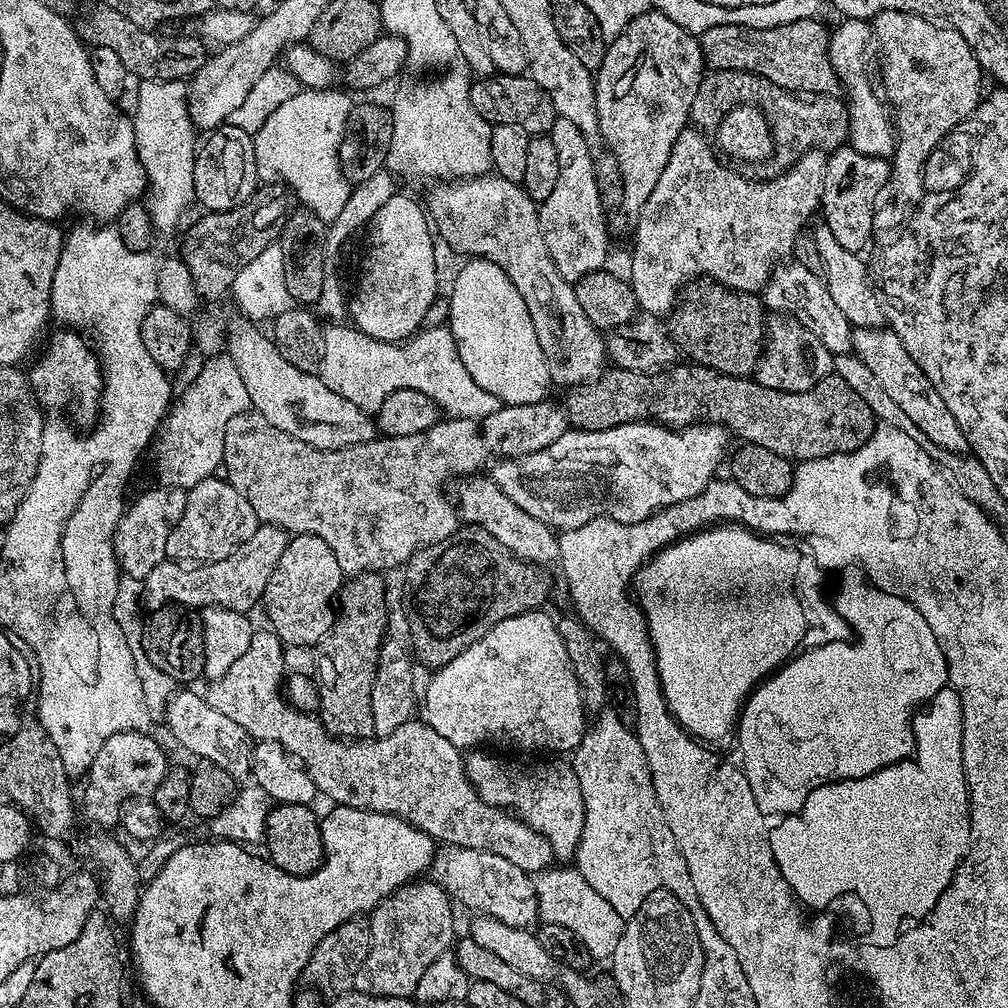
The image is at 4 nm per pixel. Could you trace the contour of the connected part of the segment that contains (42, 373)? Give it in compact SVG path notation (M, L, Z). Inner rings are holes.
M62 330L52 336L48 349L40 356L40 361L30 371L32 392L45 409L64 408L75 396L80 396L80 420L84 426L97 423L100 411L100 397L104 390L104 374L100 361L89 341L83 340L76 330Z

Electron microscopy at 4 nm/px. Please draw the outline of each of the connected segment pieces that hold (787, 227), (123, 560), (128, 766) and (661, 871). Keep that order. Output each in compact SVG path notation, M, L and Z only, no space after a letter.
M689 126L684 129L682 134L678 134L678 138L674 142L674 146L670 150L670 159L667 160L662 174L658 177L658 182L651 192L650 198L646 198L646 206L642 206L639 216L635 217L636 224L636 241L632 244L632 276L630 275L630 283L634 290L634 298L641 313L664 318L671 313L678 297L681 295L682 289L693 278L700 278L705 272L709 281L722 284L725 288L732 288L735 292L745 294L756 294L763 289L764 285L772 278L774 269L778 262L783 261L789 255L794 246L795 236L809 227L808 219L812 214L821 207L820 199L824 193L824 183L826 182L826 166L828 165L829 153L819 150L811 152L802 152L795 157L796 165L793 168L785 170L781 176L776 176L773 180L747 180L744 176L739 176L732 168L720 164L721 157L714 151L713 145L708 145L709 137L703 131L697 130L695 127Z
M155 486L144 492L136 501L127 505L126 511L116 523L116 532L112 535L112 545L116 555L116 563L125 576L143 580L166 558L166 538L170 538L170 530L182 518L182 510L186 510L186 492L183 488L165 488Z
M119 732L106 742L102 742L102 750L98 750L98 758L88 767L86 781L88 785L84 788L84 804L82 800L82 816L92 824L97 824L97 829L112 830L112 827L119 825L122 820L122 813L126 805L137 798L151 797L153 790L158 787L164 777L168 775L170 765L168 765L168 756L160 749L158 741L148 732Z
M601 711L595 717L596 725L585 731L584 741L574 749L570 760L572 769L578 774L578 786L582 786L584 803L584 825L582 838L576 847L574 868L614 906L615 913L627 918L640 909L650 894L661 890L680 894L683 888L691 889L692 883L686 858L682 858L682 850L678 850L678 842L674 834L670 834L666 814L662 814L662 806L654 794L654 782L642 742L638 742L635 731L629 725L627 728L614 713L608 711Z

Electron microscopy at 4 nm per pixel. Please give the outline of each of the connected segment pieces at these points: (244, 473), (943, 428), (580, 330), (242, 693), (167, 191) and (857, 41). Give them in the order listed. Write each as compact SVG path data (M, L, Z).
M545 399L532 405L505 404L481 421L444 418L430 426L430 430L422 430L422 434L377 438L342 450L318 450L306 442L298 442L298 438L290 438L290 434L278 430L278 426L270 426L262 414L249 410L234 414L234 418L226 422L222 468L225 473L228 471L228 483L254 506L260 524L273 524L290 534L309 532L322 538L322 542L334 550L334 558L338 558L345 577L351 578L360 572L383 573L384 568L399 569L407 565L418 549L450 538L461 527L457 505L444 497L447 480L479 473L497 458L515 458L546 450L550 442L558 442L558 438L569 431L563 407L550 403Z
M853 327L852 352L859 360L866 362L870 374L874 374L874 378L878 378L879 384L886 389L886 395L913 419L914 424L926 433L926 438L938 442L940 446L951 452L964 454L969 451L968 440L962 434L958 422L954 422L954 414L946 410L946 402L942 402L930 378L926 378L918 362L910 358L906 346L902 346L902 338L898 338L891 330L885 330L883 327Z
M495 174L456 178L435 186L437 188L426 199L426 211L435 235L441 241L444 239L454 251L461 252L464 255L462 257L488 259L509 276L510 282L525 299L526 309L530 312L535 333L538 334L539 345L546 356L553 385L564 384L565 389L570 389L577 384L590 384L597 380L606 368L605 337L601 329L596 328L590 318L586 318L576 297L575 287L566 278L562 278L562 274L558 274L558 266L554 266L554 258L550 258L550 250L546 250L546 242L542 239L537 201L526 194L523 186Z
M257 631L250 642L250 650L246 650L246 654L242 654L242 658L238 658L238 662L234 662L234 666L230 666L226 674L222 674L222 678L207 685L208 704L214 706L218 714L226 714L226 718L238 722L238 726L242 726L242 730L246 730L253 741L269 740L281 744L307 768L317 793L329 795L337 806L397 816L410 821L415 828L441 845L470 847L489 851L490 854L500 854L529 874L539 874L553 863L552 847L550 842L546 842L544 835L535 832L519 816L486 803L468 781L461 749L446 742L446 738L442 738L442 734L424 723L423 719L410 719L388 736L343 740L329 732L315 715L293 708L286 702L282 691L286 680L284 652L286 653L285 645L281 644L275 632Z
M143 80L137 87L132 128L135 130L136 149L148 176L148 209L155 229L172 228L184 208L195 201L193 172L198 132L189 116L188 86L180 80Z
M847 18L839 22L841 24L837 28L831 29L828 53L830 66L834 66L834 74L840 80L842 96L848 105L848 144L854 150L858 150L858 154L874 158L891 158L898 152L896 132L892 129L894 120L878 92L876 97L876 92L872 89L872 80L868 77L868 43L871 45L874 40L871 23Z

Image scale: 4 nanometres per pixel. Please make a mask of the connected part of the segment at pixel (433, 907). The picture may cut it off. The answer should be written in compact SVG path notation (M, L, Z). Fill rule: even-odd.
M420 878L400 889L390 893L377 908L370 913L372 945L365 964L357 974L355 991L365 992L371 996L406 996L415 993L422 974L426 974L426 966L434 962L443 952L449 951L457 939L456 920L452 917L454 901L446 889L429 878Z

